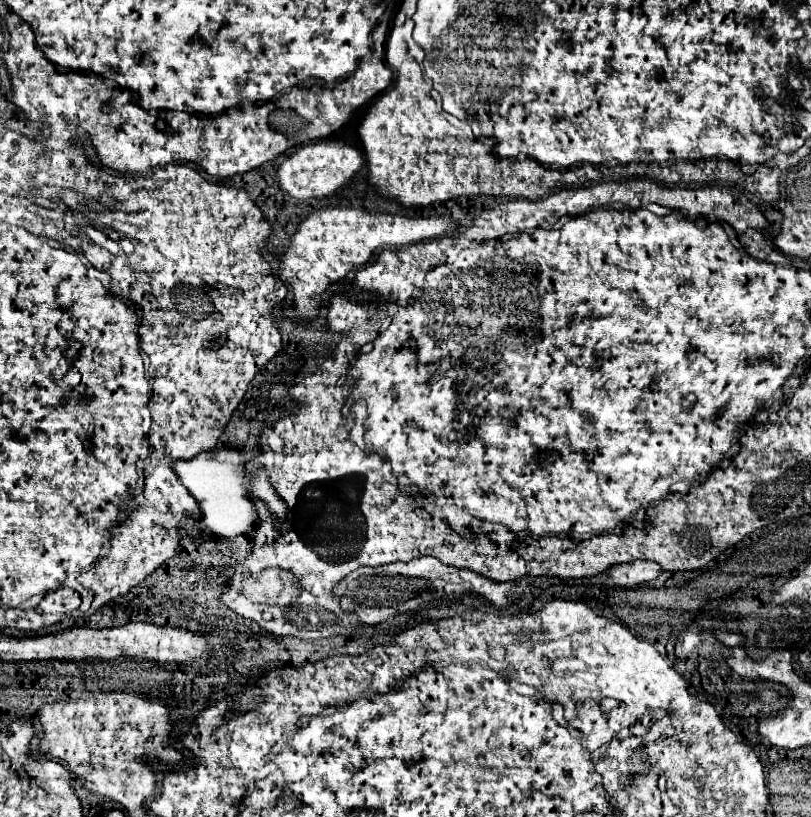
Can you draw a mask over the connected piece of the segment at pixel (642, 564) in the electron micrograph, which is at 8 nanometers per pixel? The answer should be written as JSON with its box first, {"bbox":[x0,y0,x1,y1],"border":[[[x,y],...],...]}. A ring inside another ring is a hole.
{"bbox":[617,559,661,587],"border":[[[637,559],[633,563],[623,563],[617,565],[619,567],[619,587],[635,587],[635,585],[643,585],[645,581],[655,579],[661,573],[661,567],[653,561],[645,561],[645,559]]]}

